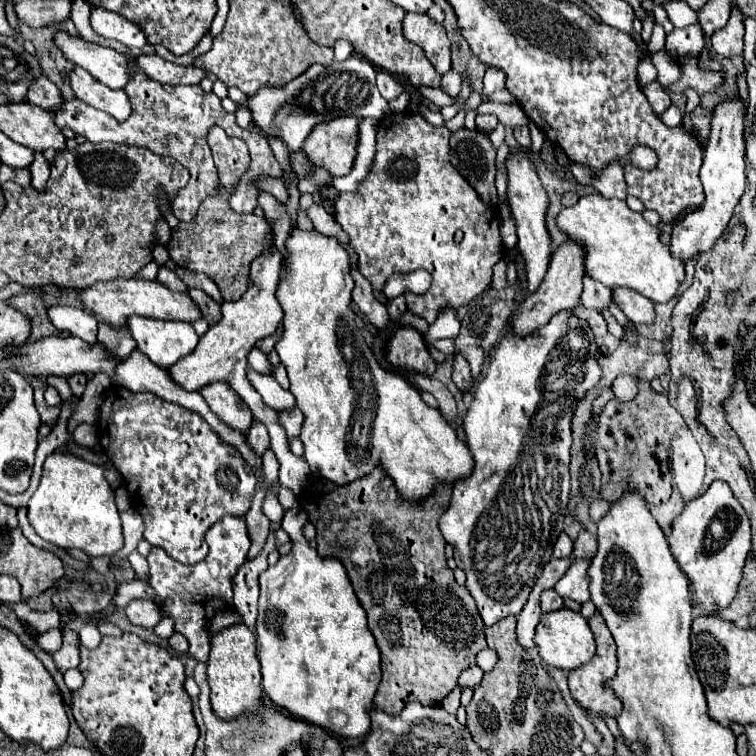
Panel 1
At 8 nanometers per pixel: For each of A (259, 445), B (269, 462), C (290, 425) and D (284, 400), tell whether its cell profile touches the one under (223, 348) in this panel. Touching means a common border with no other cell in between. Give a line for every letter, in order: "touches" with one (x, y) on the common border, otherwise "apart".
A: touches (266, 429)
B: touches (277, 462)
C: touches (282, 425)
D: touches (259, 393)

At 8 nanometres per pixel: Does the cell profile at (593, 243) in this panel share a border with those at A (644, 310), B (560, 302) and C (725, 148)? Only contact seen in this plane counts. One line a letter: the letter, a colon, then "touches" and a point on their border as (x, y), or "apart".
A: touches (636, 291)
B: touches (583, 254)
C: touches (675, 256)

